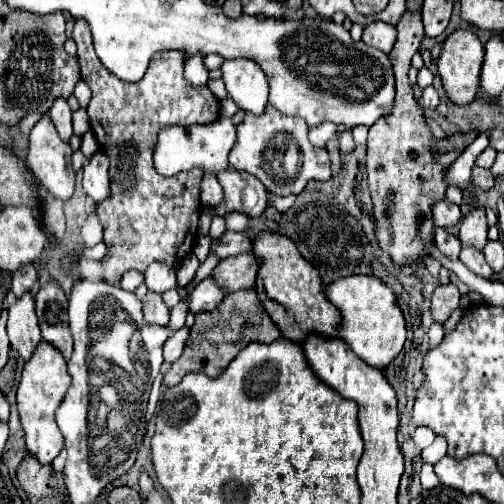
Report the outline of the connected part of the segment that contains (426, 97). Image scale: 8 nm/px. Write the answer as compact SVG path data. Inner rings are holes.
M428 86L428 88L424 88L422 90L422 106L424 108L436 108L438 106L438 92L436 92L436 88L434 86Z

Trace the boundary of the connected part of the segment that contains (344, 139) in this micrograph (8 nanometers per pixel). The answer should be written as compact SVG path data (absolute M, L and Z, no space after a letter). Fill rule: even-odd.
M346 130L346 132L340 132L340 134L338 134L338 144L340 144L340 154L342 154L342 156L350 154L350 152L354 150L354 146L356 146L348 130Z

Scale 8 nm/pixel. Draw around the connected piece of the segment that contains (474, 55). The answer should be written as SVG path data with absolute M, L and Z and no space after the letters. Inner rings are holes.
M456 30L444 40L442 54L438 58L438 72L440 72L446 96L454 104L464 106L476 98L476 94L478 94L478 72L482 68L482 56L484 56L484 46L482 46L480 38L470 30Z

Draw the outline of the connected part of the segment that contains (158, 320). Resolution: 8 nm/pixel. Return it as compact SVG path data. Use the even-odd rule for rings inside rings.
M148 292L142 298L142 312L144 312L144 322L148 322L148 324L156 324L156 326L166 326L168 324L170 310L162 302L160 294Z

